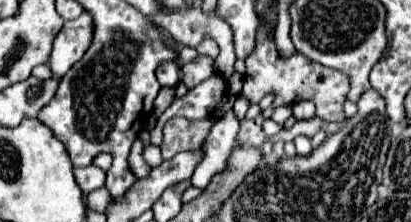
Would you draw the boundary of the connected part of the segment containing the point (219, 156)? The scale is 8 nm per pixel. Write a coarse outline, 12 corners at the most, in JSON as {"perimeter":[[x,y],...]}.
{"perimeter":[[228,110],[204,140],[192,186],[206,188],[226,166],[240,120]]}

